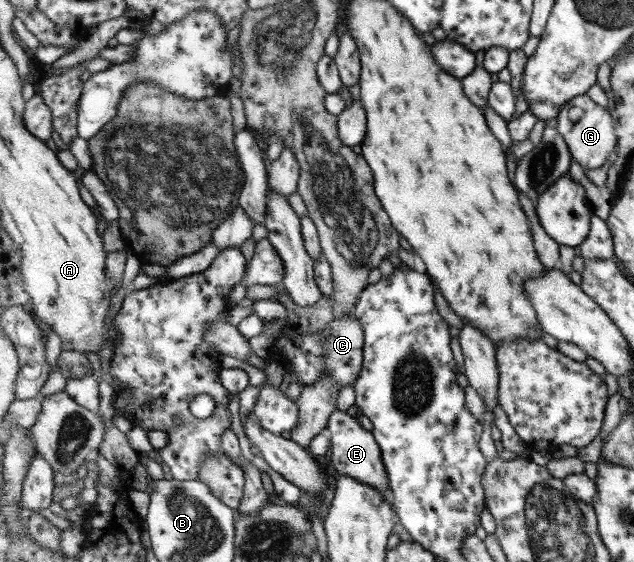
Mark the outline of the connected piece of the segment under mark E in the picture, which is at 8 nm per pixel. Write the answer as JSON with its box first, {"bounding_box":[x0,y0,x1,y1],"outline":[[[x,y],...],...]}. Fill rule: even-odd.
{"bounding_box":[327,409,392,502],"outline":[[[335,409],[330,416],[327,433],[332,442],[331,464],[334,468],[334,475],[353,477],[357,481],[371,485],[383,492],[383,495],[392,502],[392,488],[389,487],[389,476],[387,476],[385,464],[383,464],[381,448],[372,432],[363,427],[357,417]]]}

